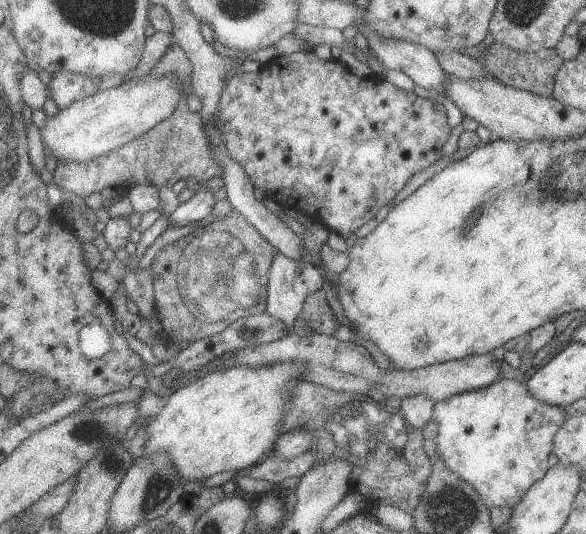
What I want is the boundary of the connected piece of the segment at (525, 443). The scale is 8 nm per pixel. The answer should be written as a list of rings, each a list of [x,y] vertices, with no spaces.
[[[517,378],[498,379],[484,389],[454,393],[445,400],[434,402],[431,420],[438,427],[436,455],[440,457],[442,465],[470,484],[487,508],[513,508],[530,485],[542,479],[548,471],[547,459],[551,452],[552,437],[566,419],[568,416],[564,413],[564,407],[534,399],[528,393],[526,383],[521,383]]]

